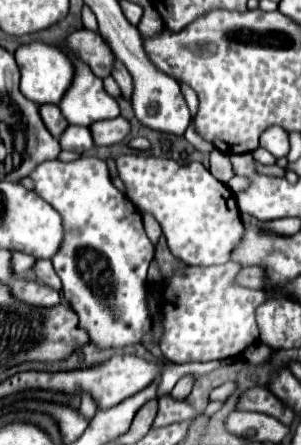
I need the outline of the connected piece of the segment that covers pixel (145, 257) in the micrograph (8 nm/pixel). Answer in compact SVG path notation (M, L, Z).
M83 156L75 162L43 162L31 178L35 180L35 192L49 202L63 220L63 242L51 262L63 282L65 300L79 316L79 328L83 328L89 334L89 340L101 350L139 344L143 334L151 330L151 314L147 306L147 268L155 254L153 244L145 234L139 210L135 210L131 200L113 186L107 162L93 156Z

